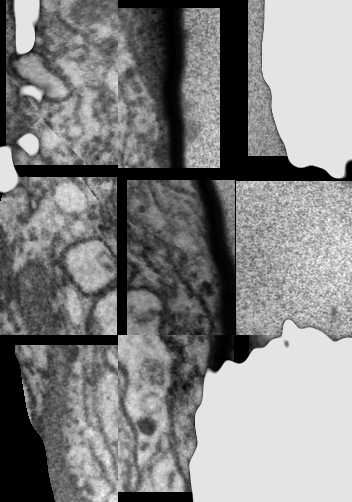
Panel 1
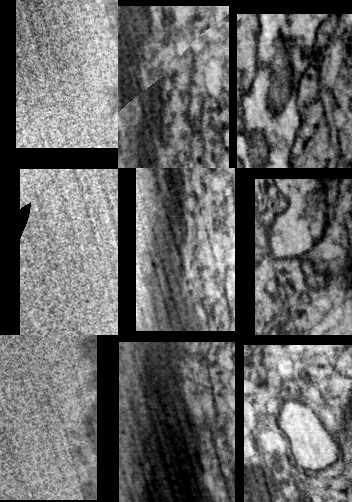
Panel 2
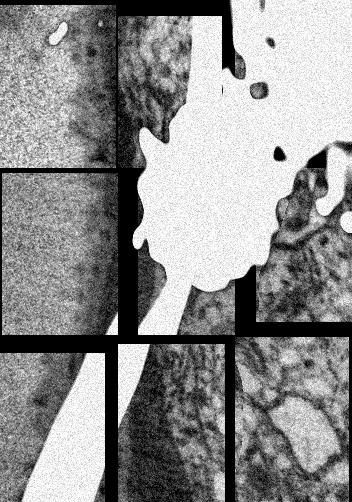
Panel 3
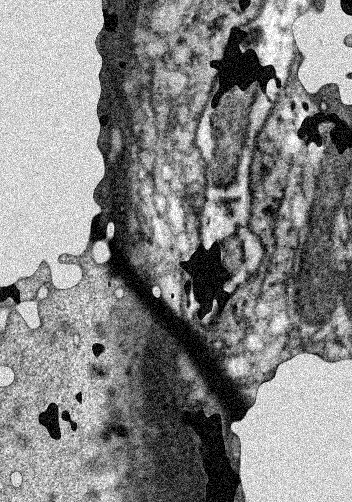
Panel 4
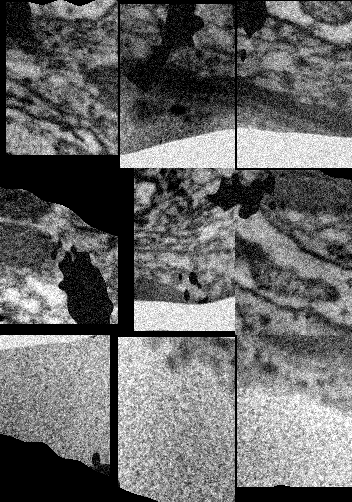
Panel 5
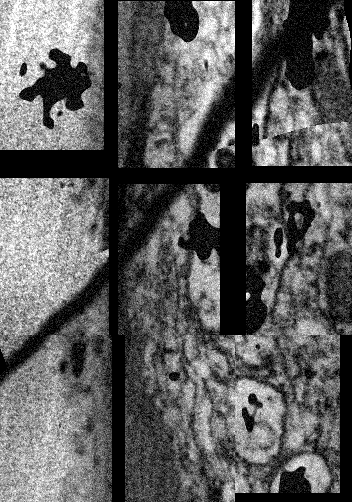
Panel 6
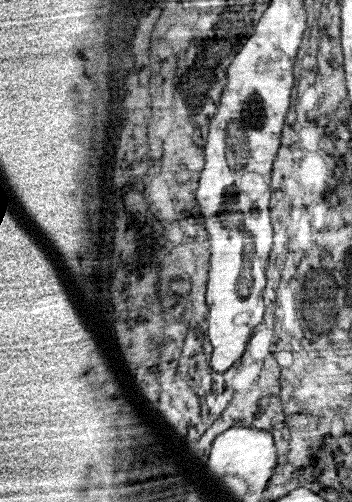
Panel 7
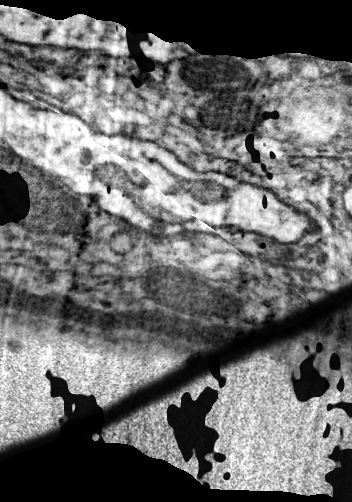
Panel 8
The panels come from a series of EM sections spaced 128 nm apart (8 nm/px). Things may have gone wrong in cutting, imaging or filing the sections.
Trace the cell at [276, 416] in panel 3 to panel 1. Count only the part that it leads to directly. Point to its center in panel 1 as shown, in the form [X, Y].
[28, 66]

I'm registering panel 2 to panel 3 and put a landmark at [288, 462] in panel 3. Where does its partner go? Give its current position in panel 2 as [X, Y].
[283, 467]

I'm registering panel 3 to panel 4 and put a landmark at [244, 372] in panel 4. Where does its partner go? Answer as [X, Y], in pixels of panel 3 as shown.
[303, 345]

